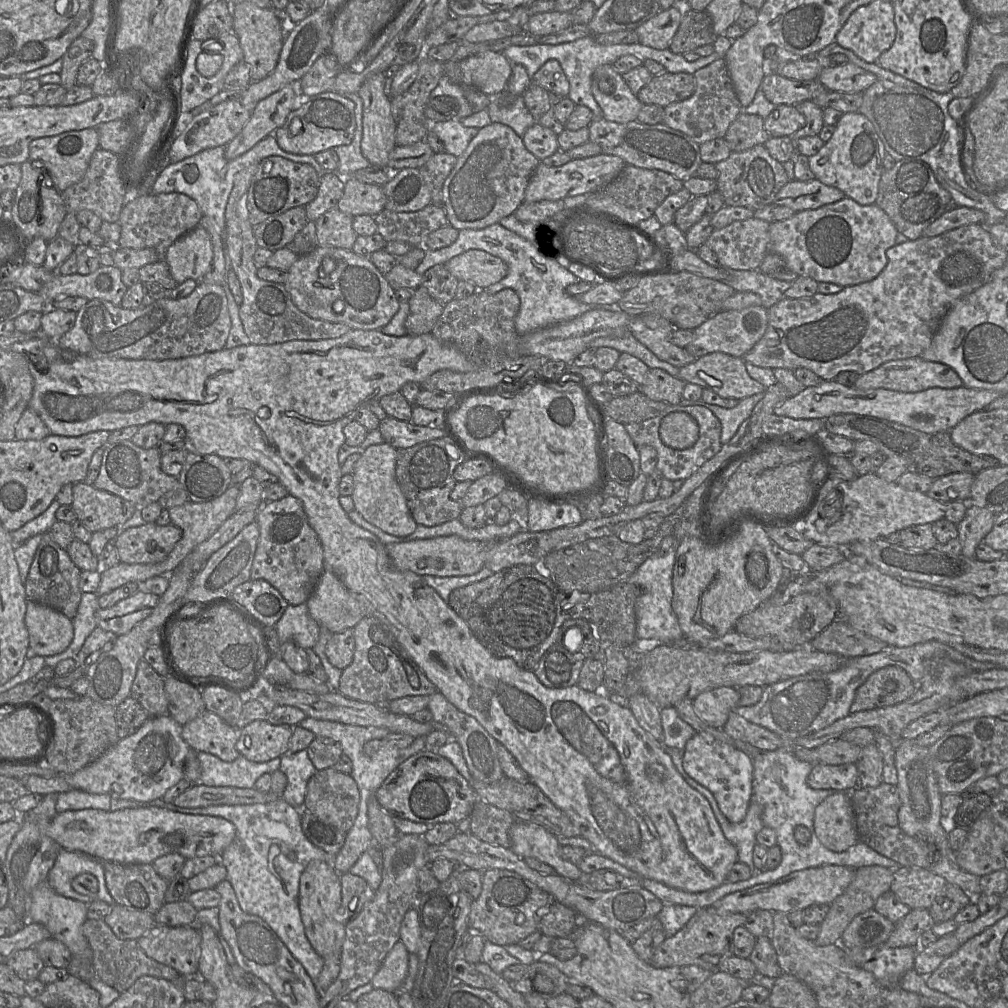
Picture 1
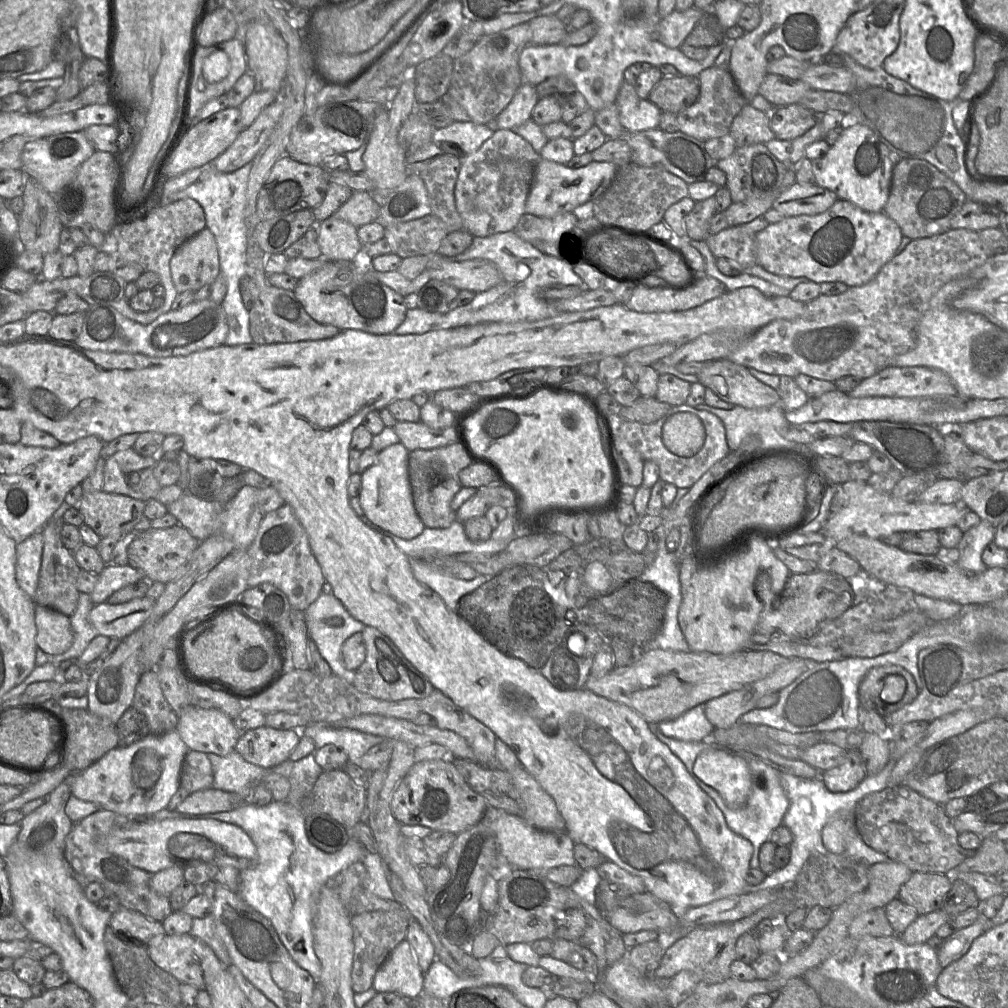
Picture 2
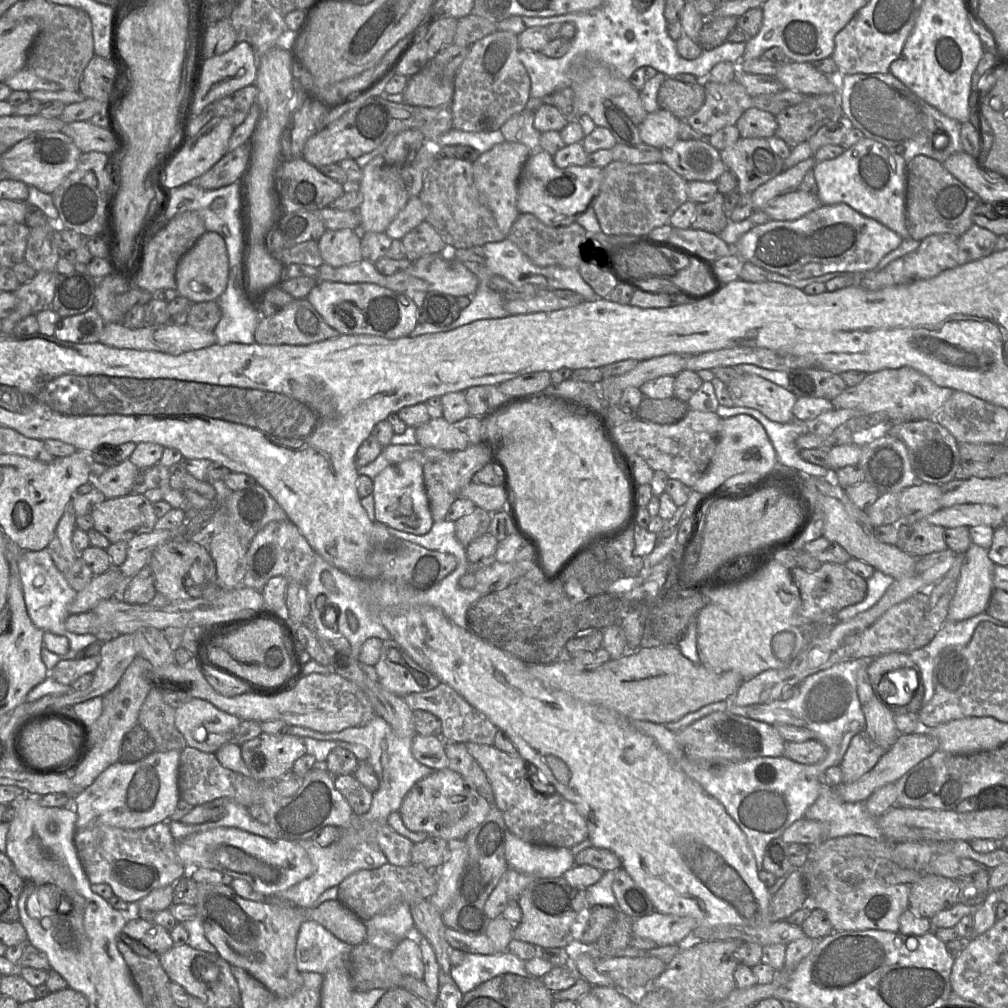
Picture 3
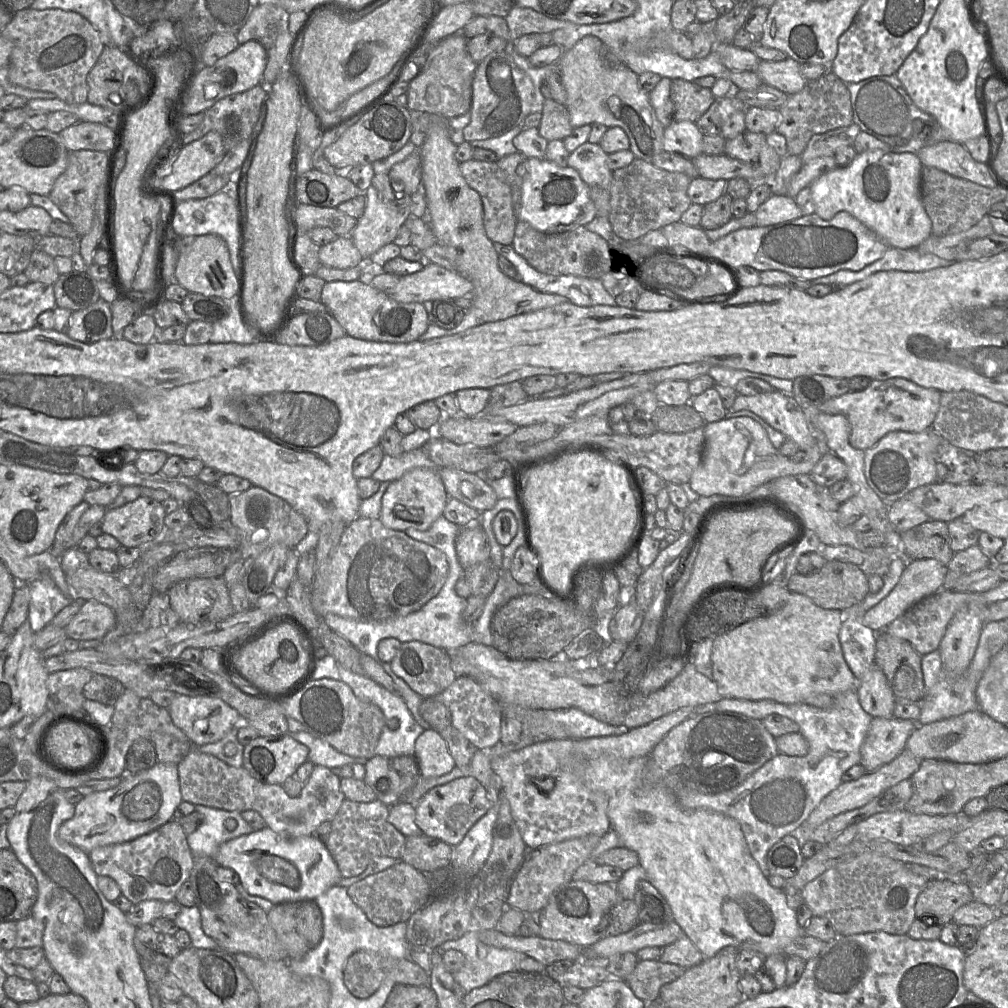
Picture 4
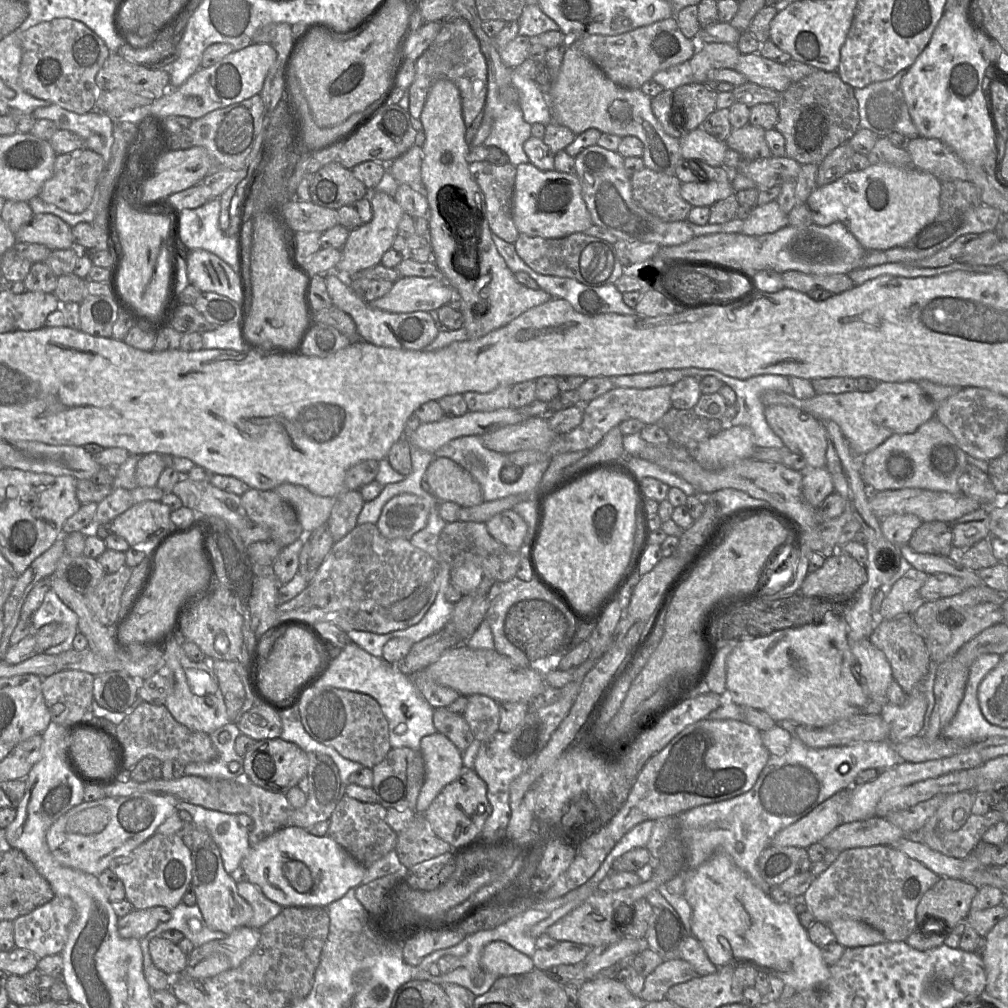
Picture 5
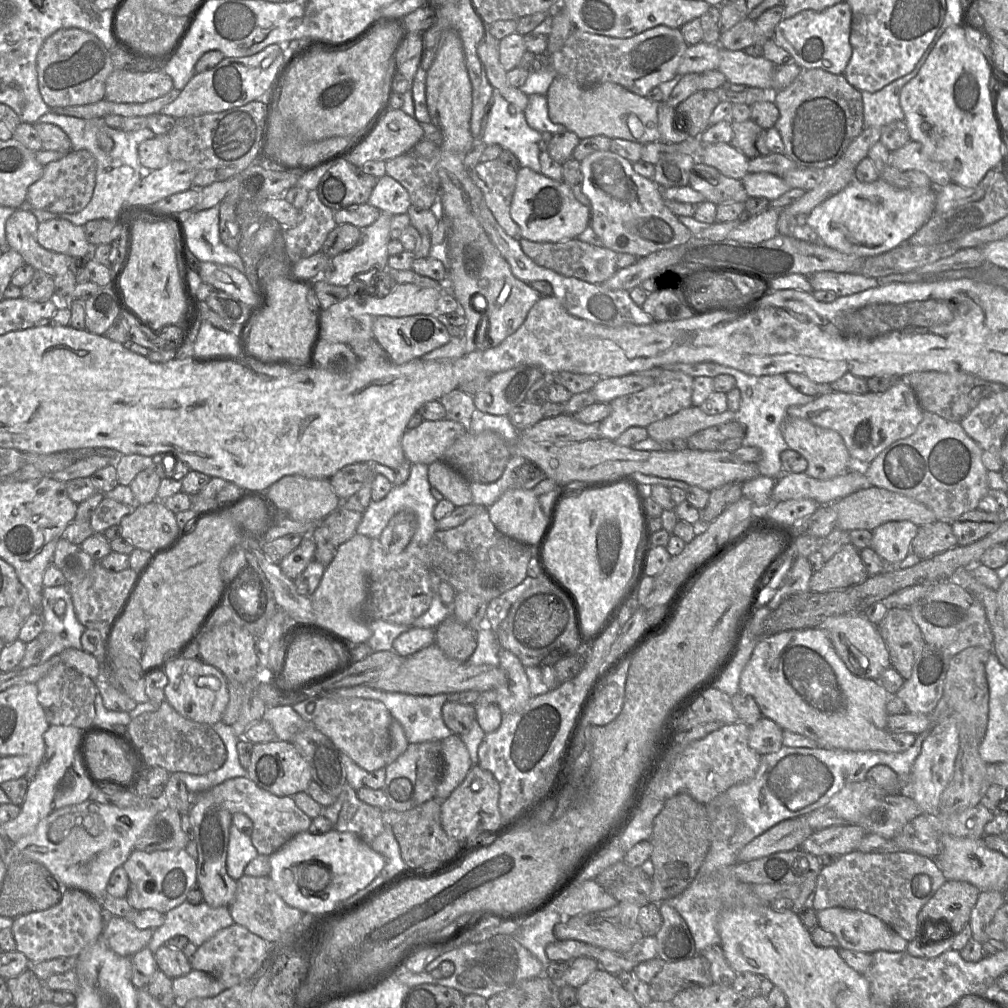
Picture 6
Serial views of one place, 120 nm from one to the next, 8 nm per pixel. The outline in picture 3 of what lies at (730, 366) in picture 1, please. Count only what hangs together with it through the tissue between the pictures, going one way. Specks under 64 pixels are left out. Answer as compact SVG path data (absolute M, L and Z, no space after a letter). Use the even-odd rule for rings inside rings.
M740 374L727 384L727 389L736 407L757 410L777 423L794 419L793 407L797 397L789 389L752 374Z

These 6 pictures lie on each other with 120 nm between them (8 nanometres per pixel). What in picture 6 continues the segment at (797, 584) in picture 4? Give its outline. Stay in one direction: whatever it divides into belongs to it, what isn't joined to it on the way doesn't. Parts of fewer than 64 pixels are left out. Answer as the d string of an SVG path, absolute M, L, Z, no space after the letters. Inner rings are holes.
M852 543L843 545L822 568L813 573L809 582L809 591L822 593L834 590L844 590L850 586L860 584L869 577L861 559L859 549Z

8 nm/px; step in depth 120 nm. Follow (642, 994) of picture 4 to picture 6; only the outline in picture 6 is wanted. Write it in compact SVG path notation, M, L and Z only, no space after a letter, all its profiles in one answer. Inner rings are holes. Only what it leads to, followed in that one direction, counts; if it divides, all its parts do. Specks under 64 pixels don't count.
M697 954L687 960L666 962L648 984L648 989L652 1001L671 1002L674 996L684 989L713 984L709 962Z

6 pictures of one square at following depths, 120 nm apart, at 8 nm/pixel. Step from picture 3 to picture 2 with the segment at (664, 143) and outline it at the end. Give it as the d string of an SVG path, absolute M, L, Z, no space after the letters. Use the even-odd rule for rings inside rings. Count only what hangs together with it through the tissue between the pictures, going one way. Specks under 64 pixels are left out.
M624 81L616 97L619 120L627 132L659 127L662 111L648 99L641 99L633 85Z

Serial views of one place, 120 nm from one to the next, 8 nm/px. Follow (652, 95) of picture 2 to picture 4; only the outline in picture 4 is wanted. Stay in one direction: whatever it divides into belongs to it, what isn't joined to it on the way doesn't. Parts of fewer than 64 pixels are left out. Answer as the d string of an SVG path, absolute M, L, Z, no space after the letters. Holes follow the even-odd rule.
M672 79L670 103L673 121L696 122L712 105L715 97L711 89L699 86L693 81Z

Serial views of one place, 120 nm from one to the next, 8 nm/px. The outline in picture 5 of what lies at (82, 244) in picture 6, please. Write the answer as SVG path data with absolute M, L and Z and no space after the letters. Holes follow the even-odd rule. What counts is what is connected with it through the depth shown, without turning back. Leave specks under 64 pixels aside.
M50 213L34 214L14 235L18 242L43 244L51 250L74 247L71 227Z

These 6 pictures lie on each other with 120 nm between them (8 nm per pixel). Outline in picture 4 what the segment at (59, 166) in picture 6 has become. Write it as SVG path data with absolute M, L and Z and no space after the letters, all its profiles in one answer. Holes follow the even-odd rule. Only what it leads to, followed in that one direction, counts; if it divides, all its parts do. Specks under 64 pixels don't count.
M93 150L69 152L67 166L49 193L51 201L67 216L79 236L88 233L93 225L95 201L99 187L104 185L107 153Z

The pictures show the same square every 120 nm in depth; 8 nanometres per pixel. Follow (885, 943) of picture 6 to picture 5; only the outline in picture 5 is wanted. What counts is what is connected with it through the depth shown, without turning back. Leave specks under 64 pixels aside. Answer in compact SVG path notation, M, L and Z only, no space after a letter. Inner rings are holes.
M837 919L827 925L835 935L836 942L844 948L871 946L887 942L880 931L860 921Z

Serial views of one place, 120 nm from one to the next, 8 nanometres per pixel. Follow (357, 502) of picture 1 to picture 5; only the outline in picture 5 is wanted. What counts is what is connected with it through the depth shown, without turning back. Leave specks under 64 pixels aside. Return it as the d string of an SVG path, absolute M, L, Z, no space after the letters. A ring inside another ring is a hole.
M428 491L430 496L417 496L403 493L391 498L382 509L377 527L388 539L411 537L422 530L428 522L431 508L438 505L437 498Z

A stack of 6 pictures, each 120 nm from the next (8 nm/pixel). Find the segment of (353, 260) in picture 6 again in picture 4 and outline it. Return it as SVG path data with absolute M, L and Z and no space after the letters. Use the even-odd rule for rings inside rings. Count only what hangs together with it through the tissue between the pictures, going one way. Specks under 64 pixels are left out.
M388 173L375 174L371 185L364 192L366 199L364 213L357 219L350 238L363 260L369 260L378 249L393 242L397 231L410 215L411 198L406 193L403 183L391 180Z

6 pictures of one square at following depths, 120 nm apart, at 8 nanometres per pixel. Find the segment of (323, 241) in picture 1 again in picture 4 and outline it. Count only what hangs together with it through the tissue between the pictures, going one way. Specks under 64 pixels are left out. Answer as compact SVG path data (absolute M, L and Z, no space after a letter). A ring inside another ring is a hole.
M338 236L334 241L320 246L318 257L321 265L335 269L353 268L362 262L362 256L350 236Z

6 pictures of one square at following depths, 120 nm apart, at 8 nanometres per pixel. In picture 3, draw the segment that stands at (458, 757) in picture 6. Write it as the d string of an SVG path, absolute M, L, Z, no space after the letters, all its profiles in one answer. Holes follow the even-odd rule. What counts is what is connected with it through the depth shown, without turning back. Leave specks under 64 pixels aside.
M416 734L412 740L411 750L419 763L433 770L441 770L448 767L445 743L441 737Z

